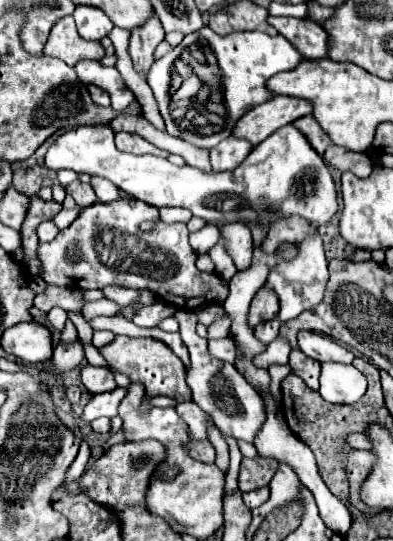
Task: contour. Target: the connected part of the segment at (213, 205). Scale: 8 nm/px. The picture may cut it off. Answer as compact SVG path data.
M292 124L268 136L250 152L250 156L234 172L204 174L192 166L174 166L166 158L134 156L120 152L114 143L114 131L108 126L78 126L62 136L48 148L46 168L74 170L78 174L102 176L120 190L144 200L150 206L180 206L188 208L202 220L260 220L270 224L268 214L300 214L312 224L326 224L336 214L336 188L328 166L322 156L306 142L306 136Z

